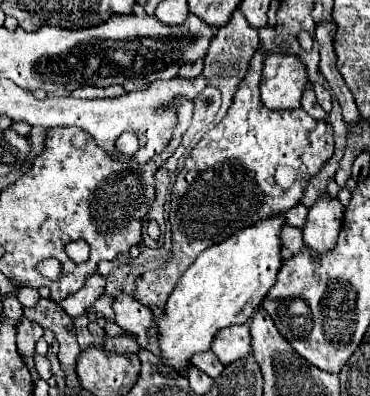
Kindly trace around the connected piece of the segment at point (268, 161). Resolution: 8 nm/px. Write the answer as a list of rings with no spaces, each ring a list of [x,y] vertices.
[[[258,49],[246,77],[238,85],[226,117],[194,145],[178,173],[168,218],[174,235],[174,259],[136,281],[134,299],[140,303],[162,309],[182,273],[202,251],[216,241],[228,239],[232,229],[236,233],[262,219],[286,213],[300,201],[310,177],[332,157],[334,135],[330,123],[316,121],[302,109],[270,111],[262,107],[258,91],[262,59],[264,51]]]

